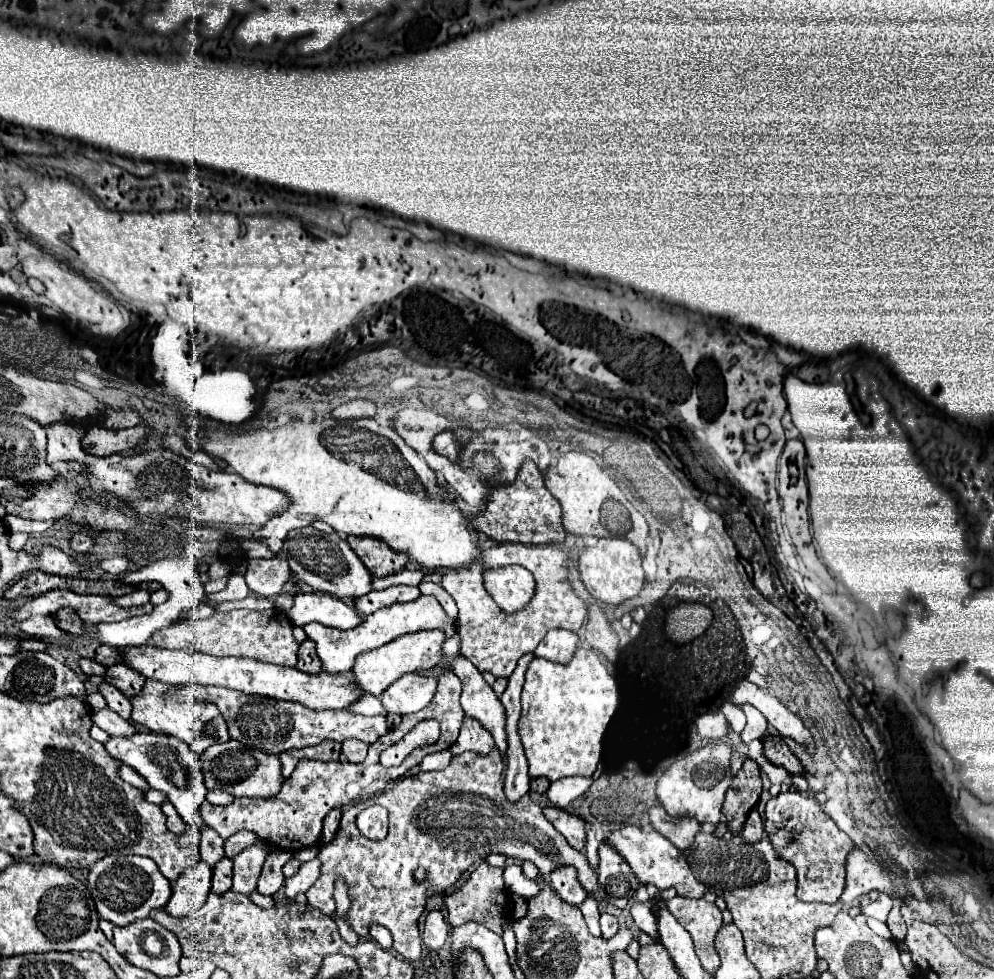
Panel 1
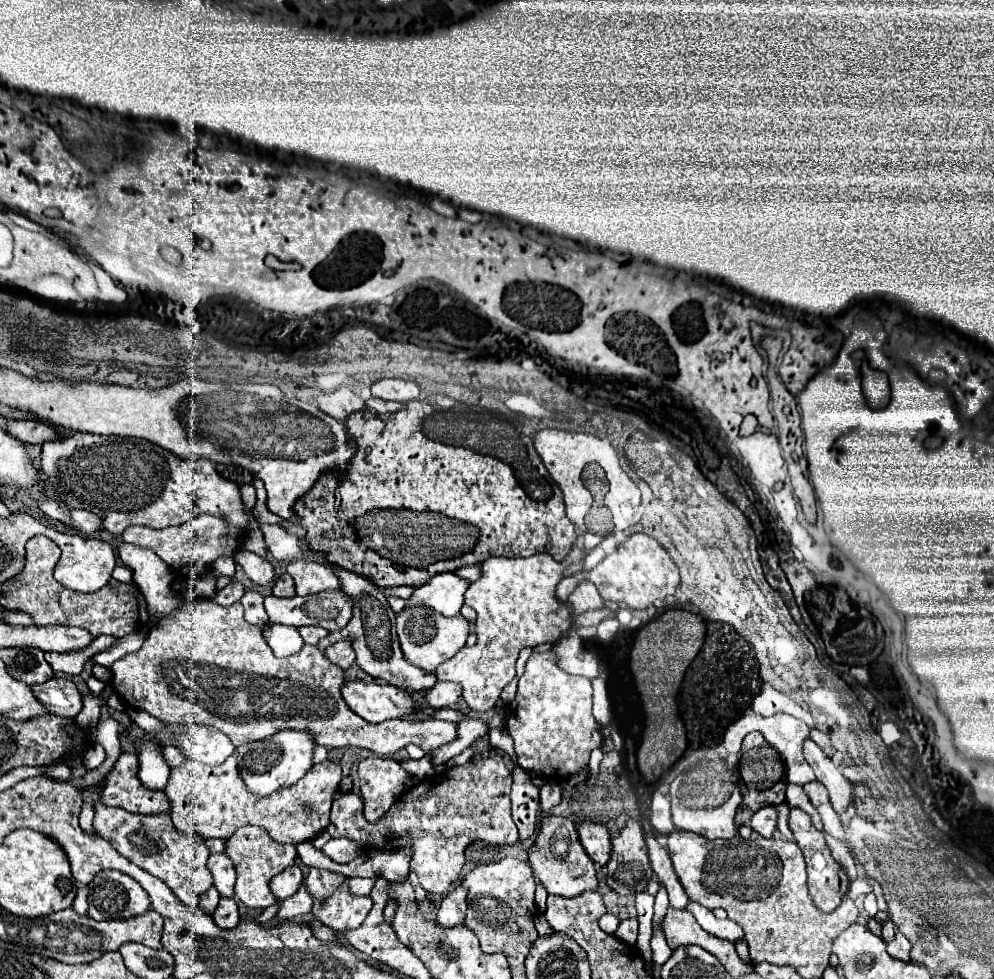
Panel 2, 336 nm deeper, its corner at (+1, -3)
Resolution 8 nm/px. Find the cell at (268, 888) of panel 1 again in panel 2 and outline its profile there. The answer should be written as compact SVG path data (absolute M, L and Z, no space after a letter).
M291 866L291 868L287 868L281 874L271 878L271 892L281 902L281 900L285 900L285 898L289 898L289 896L293 896L297 892L301 880L303 880L301 868Z

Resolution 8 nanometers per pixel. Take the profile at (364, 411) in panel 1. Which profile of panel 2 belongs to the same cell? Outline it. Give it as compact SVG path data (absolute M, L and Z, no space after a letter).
M383 378L371 386L371 396L383 398L383 400L409 402L409 400L417 400L419 394L421 394L421 388L415 382L401 380L401 378Z

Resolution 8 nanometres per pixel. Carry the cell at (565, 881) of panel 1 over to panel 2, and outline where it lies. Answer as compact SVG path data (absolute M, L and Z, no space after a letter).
M547 782L545 786L541 786L541 810L547 812L547 816L541 818L537 840L529 850L529 866L533 868L533 876L545 886L549 894L575 898L585 890L597 888L597 872L595 864L589 860L587 852L579 844L575 824L569 818L551 814L551 808L555 808L559 802L561 802L561 786L557 782Z

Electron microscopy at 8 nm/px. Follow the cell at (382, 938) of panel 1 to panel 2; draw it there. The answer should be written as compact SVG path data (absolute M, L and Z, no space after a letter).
M309 868L307 872L307 878L305 878L305 884L309 888L309 892L313 894L313 914L323 922L327 924L329 928L333 928L335 932L347 932L347 930L353 930L353 928L359 928L367 916L367 912L371 910L373 902L371 898L367 896L351 896L347 892L347 878L341 876L341 874L335 874L335 872L329 872L329 870L321 870L321 868Z

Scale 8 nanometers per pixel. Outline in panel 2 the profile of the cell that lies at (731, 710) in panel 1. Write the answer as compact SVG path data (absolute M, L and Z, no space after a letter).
M755 714L743 716L743 718L735 720L735 722L727 728L727 732L725 732L725 736L723 736L723 746L727 748L727 752L737 754L739 748L741 748L743 738L745 738L749 732L761 732L761 734L765 736L765 740L779 752L781 758L785 761L785 764L787 764L787 780L789 780L789 782L803 786L805 782L815 780L815 774L813 774L811 766L805 762L803 752L801 752L801 750L803 750L803 740L809 738L809 726L807 726L805 722L801 722L801 720L797 720L797 718L789 716L789 714L775 714L775 716L769 716L769 718L755 716Z

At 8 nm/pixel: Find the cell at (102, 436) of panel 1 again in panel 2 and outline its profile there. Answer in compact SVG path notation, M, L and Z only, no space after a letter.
M11 420L9 432L25 444L43 444L43 442L55 442L61 438L61 434L45 420L25 420L25 422Z

